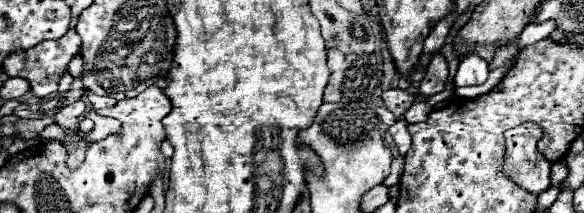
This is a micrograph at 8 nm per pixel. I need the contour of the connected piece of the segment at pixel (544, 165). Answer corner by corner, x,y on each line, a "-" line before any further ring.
521,123
505,131
505,173
535,195
551,187
551,163
537,151
537,141
541,137
543,129
535,123

